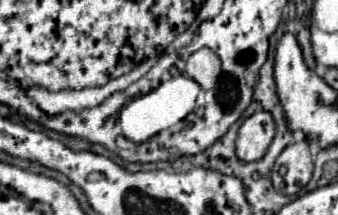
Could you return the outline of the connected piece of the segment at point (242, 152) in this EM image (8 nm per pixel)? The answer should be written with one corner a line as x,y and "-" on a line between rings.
260,110
248,116
238,130
236,156
244,162
262,158
274,138
274,130
276,126
274,126
274,118
270,112

